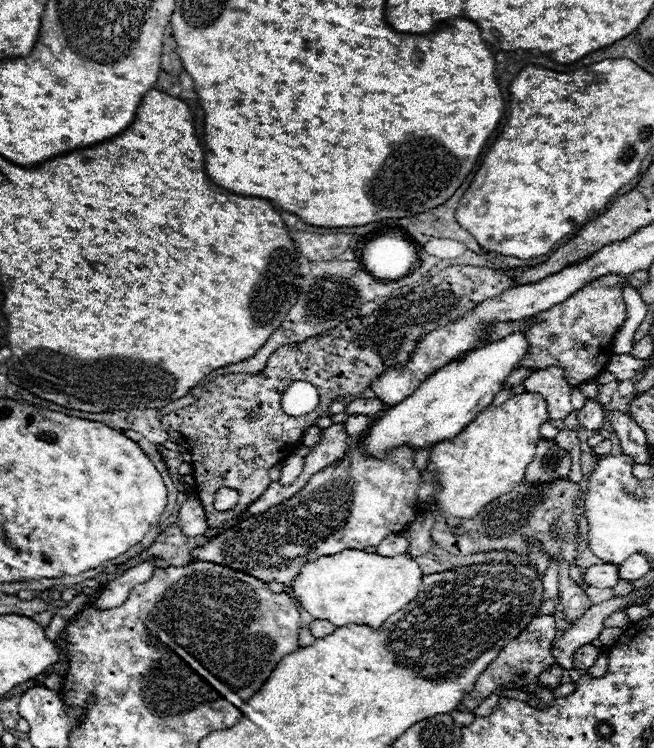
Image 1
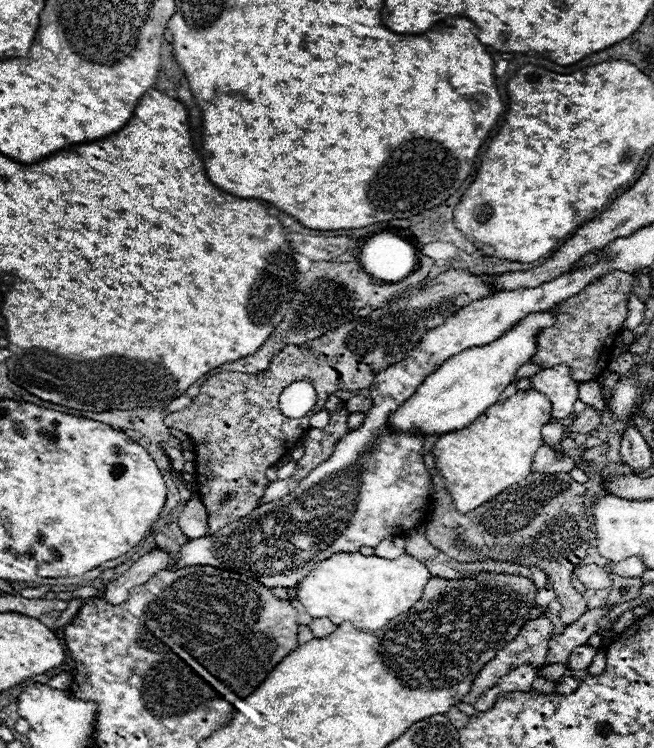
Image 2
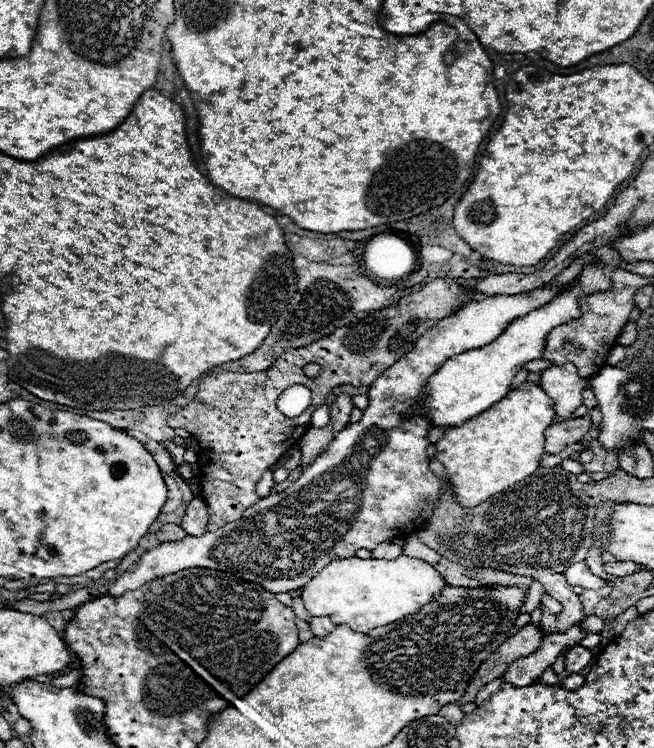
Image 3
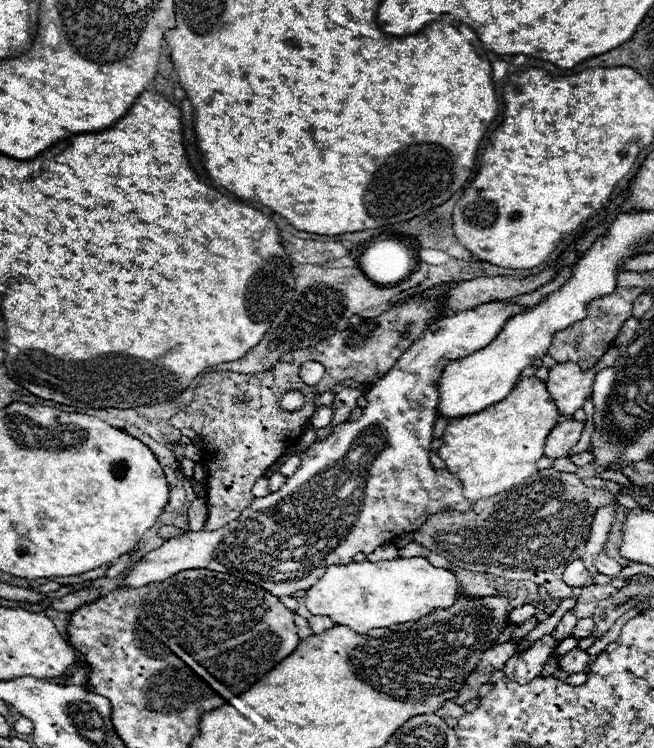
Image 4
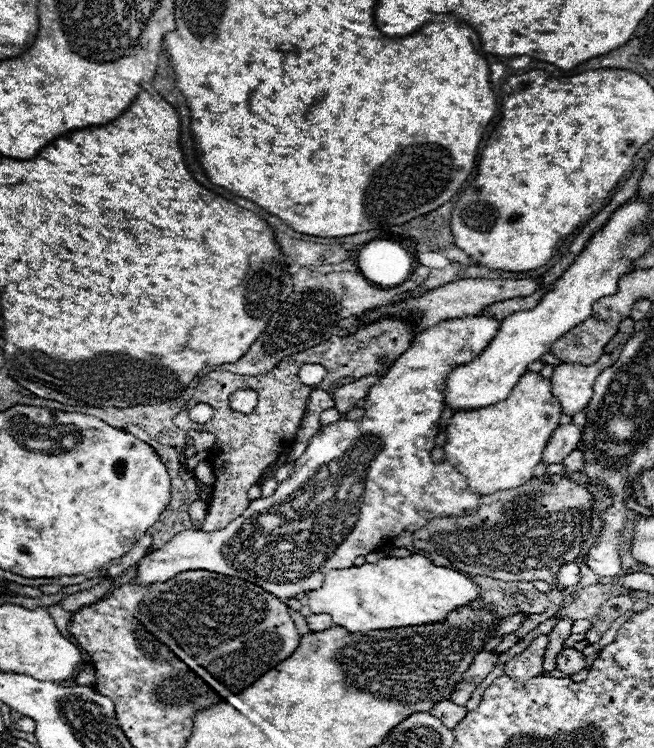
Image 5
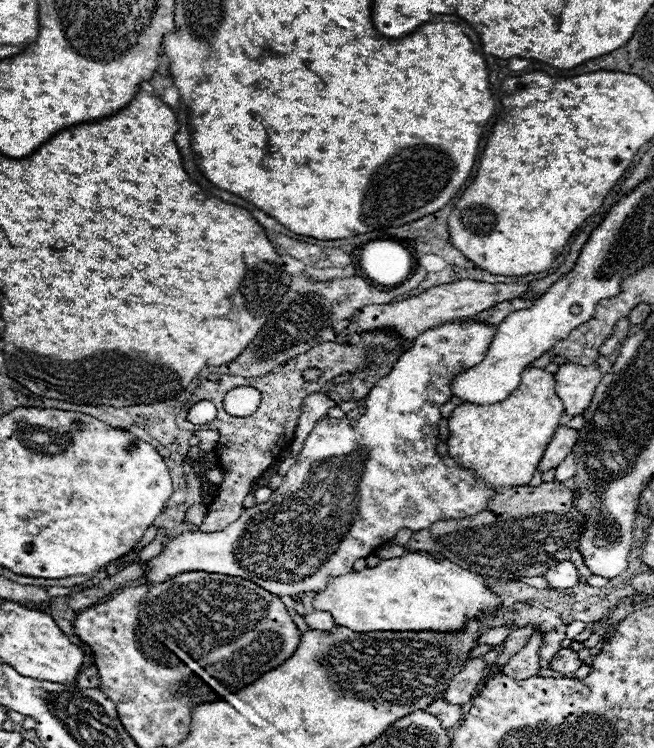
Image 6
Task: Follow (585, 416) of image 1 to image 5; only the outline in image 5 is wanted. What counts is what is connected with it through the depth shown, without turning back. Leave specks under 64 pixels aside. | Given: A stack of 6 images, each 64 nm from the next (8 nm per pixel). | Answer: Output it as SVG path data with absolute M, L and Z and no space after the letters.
M560 424L554 430L554 436L550 436L550 444L546 444L546 452L542 462L544 464L558 464L562 462L572 450L576 450L580 442L582 430L576 424Z

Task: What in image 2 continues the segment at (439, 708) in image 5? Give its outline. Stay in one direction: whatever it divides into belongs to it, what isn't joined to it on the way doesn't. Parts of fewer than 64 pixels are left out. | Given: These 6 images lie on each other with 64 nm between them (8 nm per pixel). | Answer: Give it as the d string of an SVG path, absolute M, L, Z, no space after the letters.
M454 706L454 708L450 708L450 712L446 712L446 716L448 716L448 720L450 720L456 728L464 728L464 726L468 724L468 716L466 716L466 714L462 714L456 706Z

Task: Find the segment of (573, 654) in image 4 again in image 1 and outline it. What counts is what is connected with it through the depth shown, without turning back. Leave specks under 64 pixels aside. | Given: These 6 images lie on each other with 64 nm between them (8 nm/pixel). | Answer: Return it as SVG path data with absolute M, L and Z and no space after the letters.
M586 644L586 646L578 648L578 650L574 652L574 668L578 668L578 670L588 670L588 668L596 662L598 654L600 654L600 650L598 650L596 646L592 646L592 644Z

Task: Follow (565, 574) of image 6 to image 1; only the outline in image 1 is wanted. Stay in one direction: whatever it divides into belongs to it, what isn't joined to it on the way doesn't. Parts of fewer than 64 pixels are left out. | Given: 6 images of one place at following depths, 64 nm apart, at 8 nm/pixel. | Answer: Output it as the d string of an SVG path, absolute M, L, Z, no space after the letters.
M594 564L584 572L582 578L588 586L594 586L594 588L614 588L616 582L620 580L618 566L614 564L600 564L600 566Z

